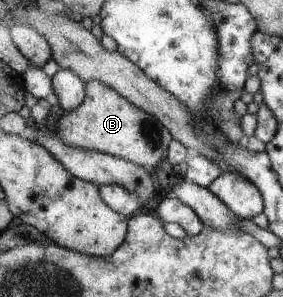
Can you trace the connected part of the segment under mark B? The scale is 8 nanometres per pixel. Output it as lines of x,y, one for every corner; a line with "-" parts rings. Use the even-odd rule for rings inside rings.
97,80
84,83
85,100
79,108
70,110
59,118
56,130
63,142
75,148
85,148
95,152
128,160
143,168
157,166
167,158
171,134
154,115
135,106
129,99
123,98
118,91

